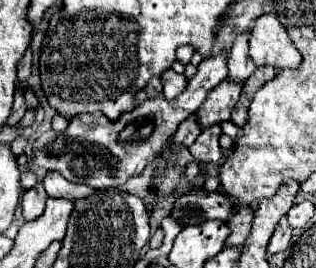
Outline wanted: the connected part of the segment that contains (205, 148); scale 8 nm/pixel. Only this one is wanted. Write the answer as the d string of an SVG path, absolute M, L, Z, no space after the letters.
M215 124L215 126L211 126L211 128L205 128L205 130L197 136L195 144L191 144L191 148L189 148L191 156L193 156L197 162L201 162L201 164L219 162L219 160L221 160L221 148L219 148L219 142L217 142L219 136L221 136L219 124Z

